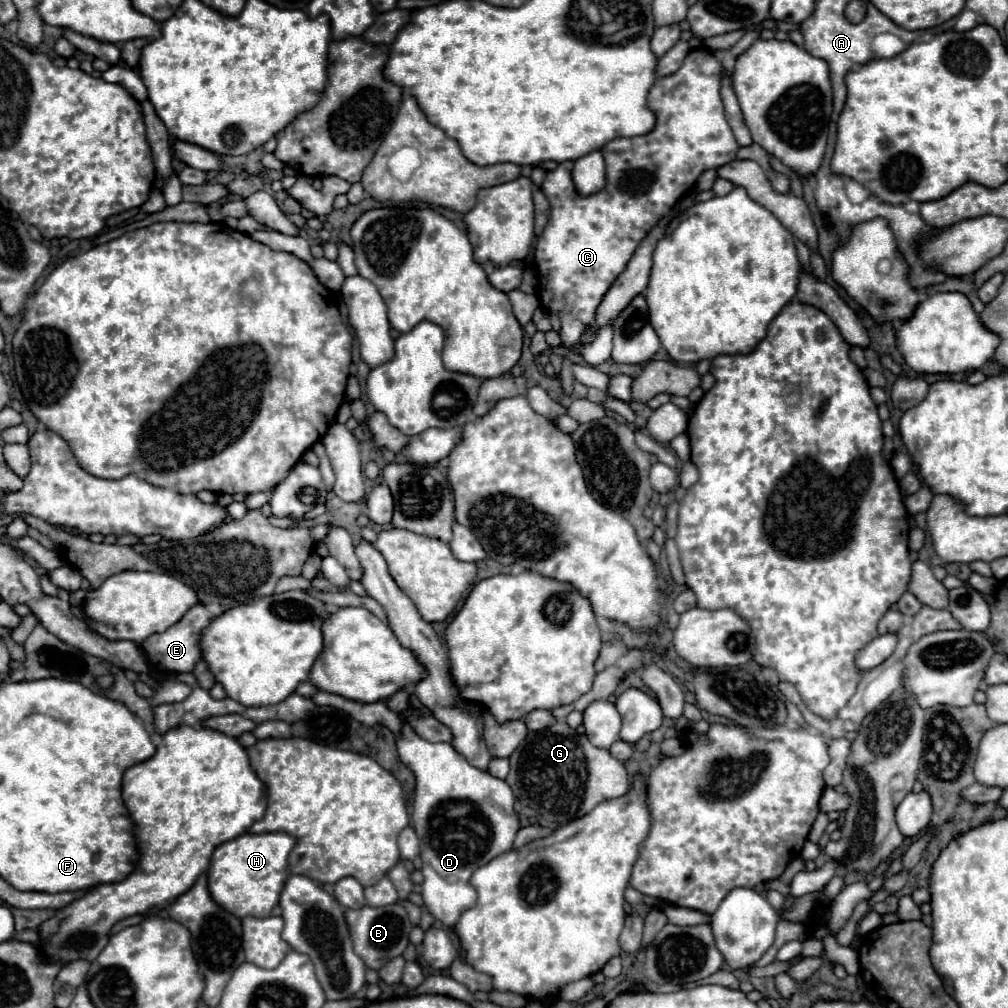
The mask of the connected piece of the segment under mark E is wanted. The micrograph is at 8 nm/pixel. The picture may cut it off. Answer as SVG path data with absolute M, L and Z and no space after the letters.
M194 605L176 625L172 625L170 629L166 629L164 633L156 633L150 635L146 641L142 641L142 649L148 655L150 663L162 667L168 673L184 673L184 671L192 671L196 661L200 659L200 649L198 649L198 635L200 631L210 623L214 615L210 611L206 611L204 605Z

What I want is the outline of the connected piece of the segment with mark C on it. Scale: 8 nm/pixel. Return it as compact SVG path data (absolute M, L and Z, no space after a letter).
M694 49L684 59L682 67L668 75L658 77L648 93L648 109L656 115L656 125L648 135L614 139L602 147L606 161L606 185L598 193L580 195L572 181L572 161L560 163L554 171L548 171L540 191L550 201L550 219L538 237L534 261L540 273L540 303L548 315L558 315L562 323L562 347L570 353L578 353L588 365L596 367L610 359L612 351L612 325L598 327L590 341L582 341L586 329L594 327L596 309L616 281L616 277L626 269L628 259L636 251L642 237L664 217L670 207L686 193L695 190L700 173L708 169L718 169L736 159L738 143L734 135L730 137L730 125L724 117L724 107L720 99L720 61L706 49Z

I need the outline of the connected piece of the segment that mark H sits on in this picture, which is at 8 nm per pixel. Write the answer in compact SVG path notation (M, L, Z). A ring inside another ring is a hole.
M244 833L236 839L216 847L212 861L210 861L210 869L208 869L208 891L210 891L212 899L216 899L216 903L220 903L220 907L224 907L224 911L232 911L232 915L236 915L238 919L242 919L246 915L268 917L272 913L272 907L278 903L280 891L288 877L286 859L288 859L288 853L292 851L294 843L296 843L296 839L288 833L262 833L262 835Z

